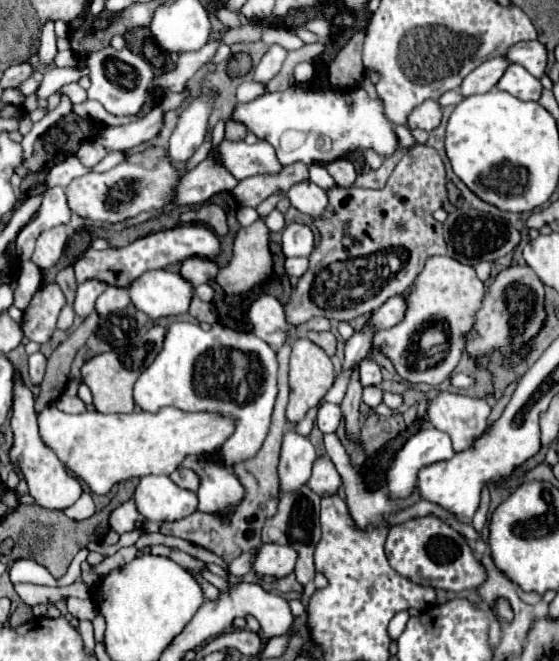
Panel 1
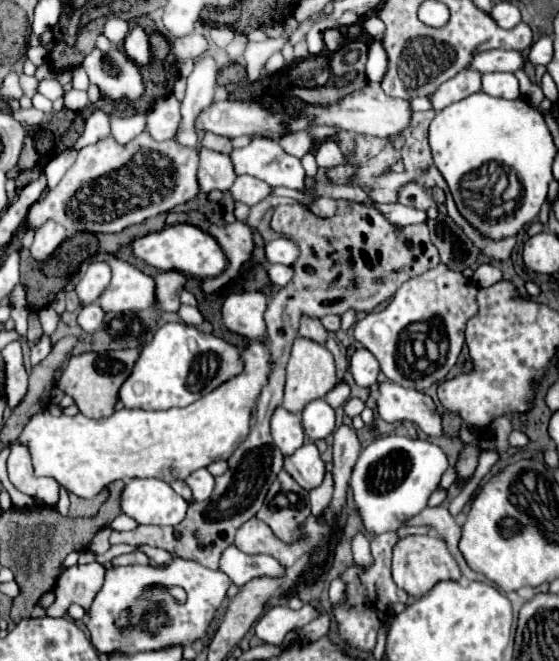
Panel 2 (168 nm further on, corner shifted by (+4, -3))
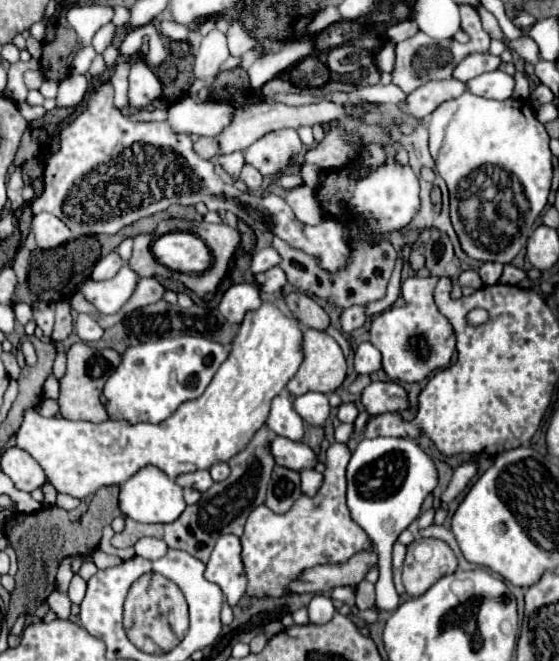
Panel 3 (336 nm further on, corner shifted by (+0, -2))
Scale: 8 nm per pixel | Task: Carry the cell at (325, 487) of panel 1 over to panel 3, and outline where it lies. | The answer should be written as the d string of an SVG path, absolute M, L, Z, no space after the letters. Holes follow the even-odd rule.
M275 435L269 441L269 449L271 449L271 455L273 455L275 463L283 465L287 469L301 471L305 467L309 467L309 469L315 467L315 455L313 455L313 451L305 443L291 441L287 437Z

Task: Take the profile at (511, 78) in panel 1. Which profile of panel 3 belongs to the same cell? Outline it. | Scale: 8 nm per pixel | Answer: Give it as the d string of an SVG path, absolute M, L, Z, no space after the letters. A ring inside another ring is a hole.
M501 69L497 71L491 71L491 73L483 73L479 77L473 77L467 81L467 91L473 93L473 95L481 95L481 97L487 97L487 99L497 99L497 101L503 101L503 99L509 99L511 93L513 93L513 77L503 73Z

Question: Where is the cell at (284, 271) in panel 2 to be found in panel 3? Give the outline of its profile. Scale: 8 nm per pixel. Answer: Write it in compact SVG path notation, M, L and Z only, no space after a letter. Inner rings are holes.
M271 267L271 269L267 269L265 273L255 275L255 283L257 283L259 289L265 291L265 293L277 293L277 291L281 291L281 289L285 287L287 279L283 277L283 271L281 271L279 267Z

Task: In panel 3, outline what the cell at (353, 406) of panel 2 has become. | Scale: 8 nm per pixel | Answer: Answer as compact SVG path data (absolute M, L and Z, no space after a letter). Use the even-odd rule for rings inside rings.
M345 403L345 405L341 405L339 411L337 411L337 419L339 419L341 423L353 423L355 417L357 417L357 407L355 407L353 403Z

